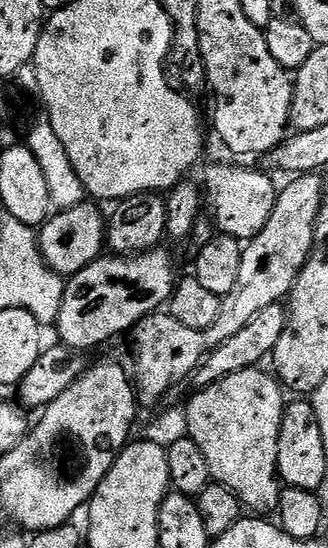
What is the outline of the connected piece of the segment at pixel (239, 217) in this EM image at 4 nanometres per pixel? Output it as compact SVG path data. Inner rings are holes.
M212 165L208 169L206 197L216 216L215 228L223 236L236 237L241 243L251 241L266 227L266 219L270 219L270 211L274 211L277 192L278 185L256 169L239 169L236 165Z

